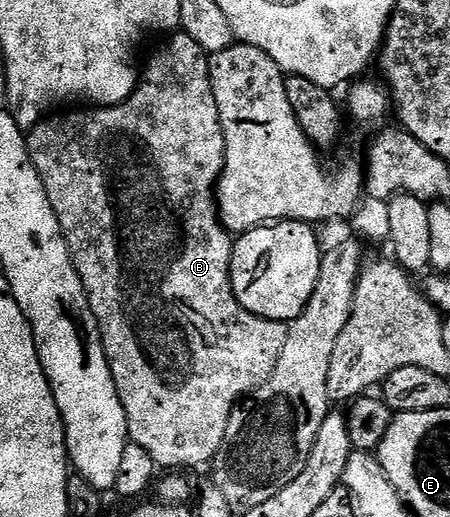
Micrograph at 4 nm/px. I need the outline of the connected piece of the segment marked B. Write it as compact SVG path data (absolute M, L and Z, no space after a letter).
M183 30L169 35L165 40L168 41L149 58L148 65L145 68L143 65L130 98L126 98L121 104L92 106L84 110L88 112L68 112L65 116L49 115L30 129L26 139L28 157L32 159L34 170L38 170L38 178L42 178L42 186L46 186L46 198L58 218L68 253L72 256L72 265L74 270L78 270L78 278L88 296L88 308L96 319L114 386L126 410L128 439L131 443L142 446L142 450L146 450L146 454L150 454L150 458L154 458L161 469L188 470L184 468L196 468L199 464L211 465L222 446L222 438L226 438L227 420L232 408L273 373L288 327L283 321L262 319L250 314L232 295L231 262L234 240L221 224L216 206L216 184L220 180L220 171L224 169L224 131L218 106L214 102L208 69L210 56Z

